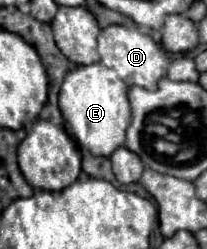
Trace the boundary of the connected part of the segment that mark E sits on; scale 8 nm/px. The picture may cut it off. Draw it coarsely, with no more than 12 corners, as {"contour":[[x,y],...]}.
{"contour":[[103,64],[67,72],[59,110],[93,156],[131,124],[127,86]]}

